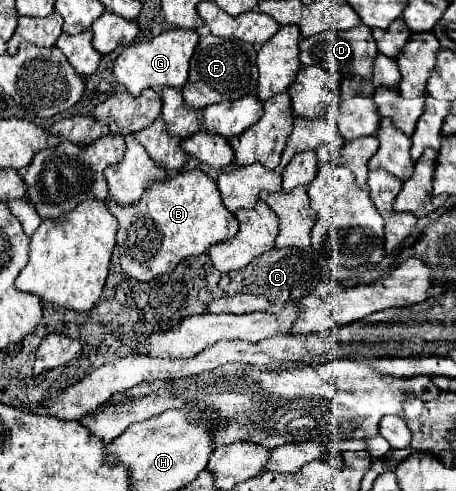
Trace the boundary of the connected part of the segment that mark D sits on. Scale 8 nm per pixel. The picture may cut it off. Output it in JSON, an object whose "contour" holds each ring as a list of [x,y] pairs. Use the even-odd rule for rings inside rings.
{"contour":[[[358,26],[354,30],[328,30],[300,42],[300,62],[304,66],[320,66],[328,70],[334,78],[346,78],[352,74],[368,76],[370,64],[374,62],[376,54],[378,54],[376,42],[370,34],[370,28],[364,34],[364,26]]]}

